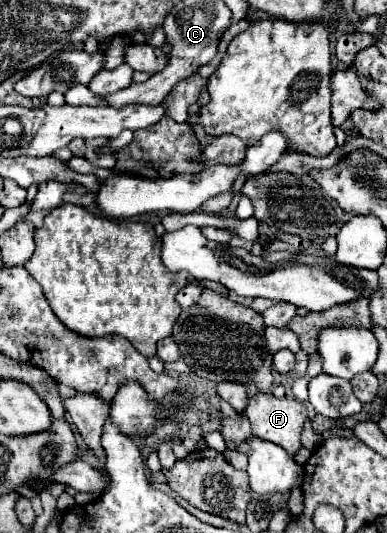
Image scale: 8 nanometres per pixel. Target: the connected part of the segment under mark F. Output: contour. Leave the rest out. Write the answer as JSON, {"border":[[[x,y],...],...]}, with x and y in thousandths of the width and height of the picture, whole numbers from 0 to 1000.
{"border":[[[664,737],[659,745],[643,749],[643,760],[633,767],[633,779],[638,786],[649,790],[649,801],[654,801],[654,816],[680,824],[680,827],[700,827],[711,835],[726,835],[752,857],[773,846],[778,839],[778,805],[783,805],[783,794],[793,790],[793,764],[788,756],[757,749],[757,745],[705,745],[695,737]]]}

